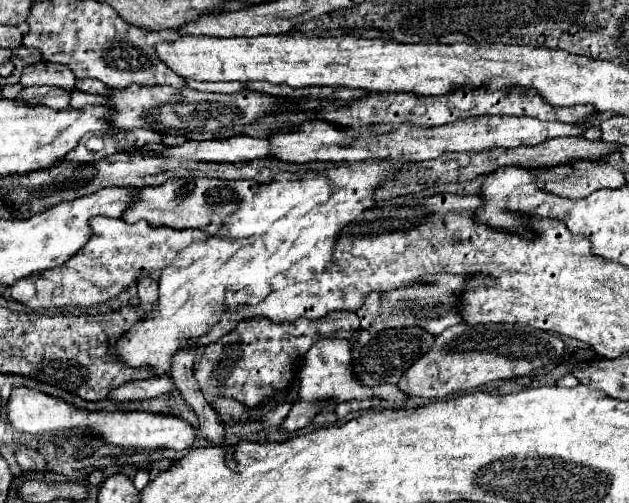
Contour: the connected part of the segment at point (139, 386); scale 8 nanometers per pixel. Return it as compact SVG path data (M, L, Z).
M171 375L169 377L151 377L145 381L127 381L115 389L109 391L107 399L109 401L143 401L143 399L153 399L153 397L161 397L163 393L167 393L173 387Z

